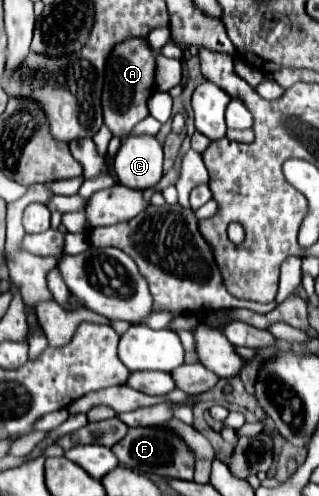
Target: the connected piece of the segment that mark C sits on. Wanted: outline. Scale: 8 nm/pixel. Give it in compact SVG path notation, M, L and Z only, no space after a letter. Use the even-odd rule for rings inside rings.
M128 137L114 157L118 183L130 189L150 189L162 179L162 145L156 137Z

